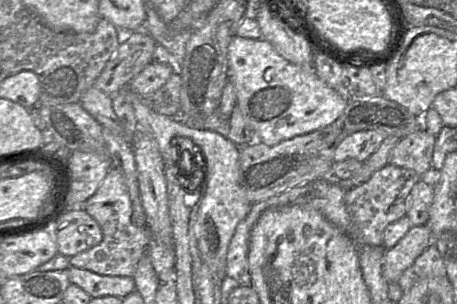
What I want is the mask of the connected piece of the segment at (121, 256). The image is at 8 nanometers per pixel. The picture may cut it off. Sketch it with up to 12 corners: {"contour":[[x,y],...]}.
{"contour":[[118,168],[108,171],[83,209],[100,225],[98,245],[70,265],[133,277],[152,242],[132,223]]}

